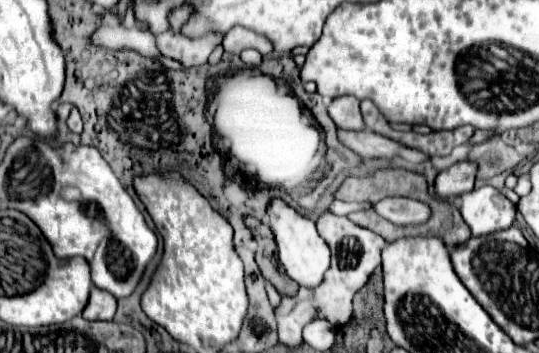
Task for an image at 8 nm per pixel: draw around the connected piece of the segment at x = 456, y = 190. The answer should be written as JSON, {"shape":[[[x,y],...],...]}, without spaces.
{"shape":[[[472,161],[454,163],[452,167],[438,173],[434,181],[434,191],[440,199],[450,199],[468,193],[474,189],[474,175],[476,175],[476,163]]]}

